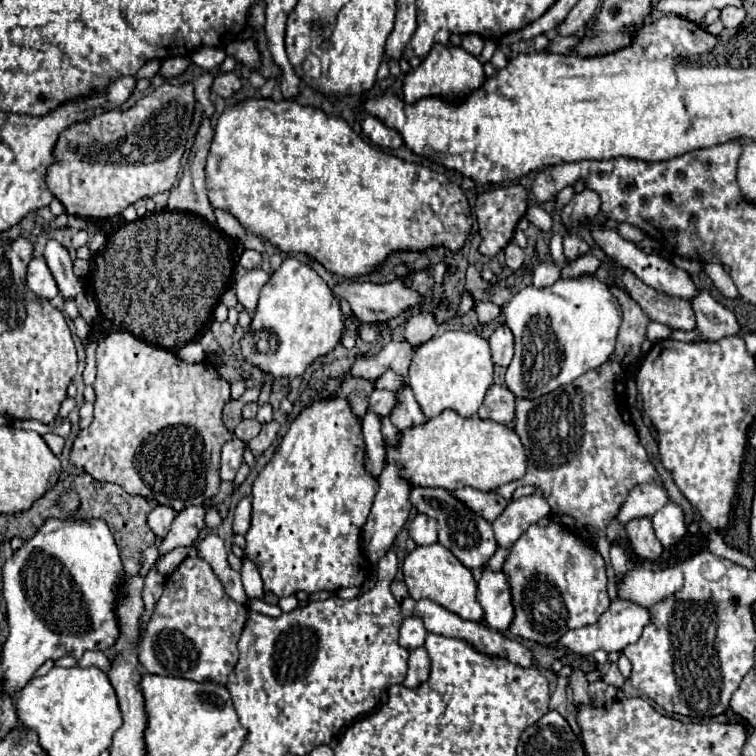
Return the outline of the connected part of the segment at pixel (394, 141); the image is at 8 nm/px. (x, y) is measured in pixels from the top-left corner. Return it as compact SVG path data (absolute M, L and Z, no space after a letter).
M367 116L363 122L361 122L361 128L363 128L363 134L379 148L383 150L395 150L403 144L403 138L397 130L385 126L379 118L375 116Z

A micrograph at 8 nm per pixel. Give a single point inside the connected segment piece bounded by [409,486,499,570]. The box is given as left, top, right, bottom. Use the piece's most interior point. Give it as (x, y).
(469, 536)

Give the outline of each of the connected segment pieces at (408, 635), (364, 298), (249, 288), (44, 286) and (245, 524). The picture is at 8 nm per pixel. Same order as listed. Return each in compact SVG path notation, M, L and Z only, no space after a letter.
M405 618L401 624L401 632L399 632L399 644L407 650L415 650L419 646L423 646L427 636L427 630L423 626L423 620L419 618Z
M345 280L345 282L335 284L331 288L331 292L337 300L347 300L349 302L349 306L355 312L355 318L359 322L371 322L371 320L379 320L379 318L381 318L381 322L389 322L389 320L397 318L399 314L407 312L409 308L423 302L423 296L417 290L405 286L399 280L385 282L385 284L373 284L373 282L367 282L367 280Z
M253 268L249 270L237 284L237 300L245 306L247 312L255 312L257 308L257 300L259 300L259 292L263 288L263 284L269 280L269 274L261 268Z
M33 258L27 268L27 286L43 300L51 300L59 294L57 284L43 258Z
M241 498L235 512L233 512L233 532L235 534L245 534L251 524L251 500Z

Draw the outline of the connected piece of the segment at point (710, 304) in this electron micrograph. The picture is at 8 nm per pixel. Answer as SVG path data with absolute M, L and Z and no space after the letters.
M699 292L691 300L691 306L697 316L695 330L699 332L701 342L717 342L725 336L739 334L741 326L739 326L735 314L731 310L723 308L719 302L715 302L709 292Z

